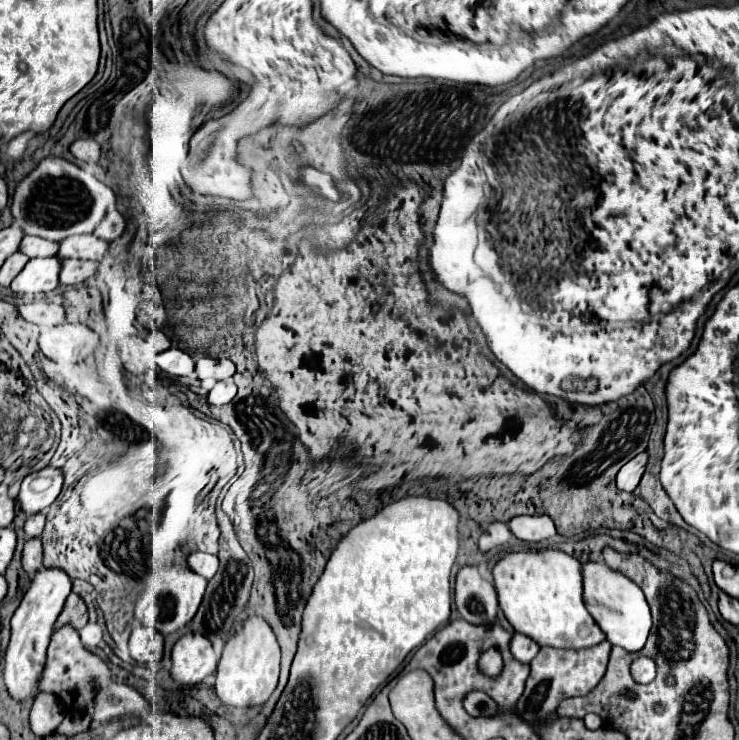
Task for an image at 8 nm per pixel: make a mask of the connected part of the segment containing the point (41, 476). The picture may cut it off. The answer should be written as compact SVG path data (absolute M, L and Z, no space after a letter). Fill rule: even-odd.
M48 465L42 471L32 471L24 477L20 487L20 507L26 515L34 515L38 511L44 511L60 493L64 481L64 473L60 473L56 467Z

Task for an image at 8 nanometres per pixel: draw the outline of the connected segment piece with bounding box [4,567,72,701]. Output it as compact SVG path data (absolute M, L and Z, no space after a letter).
M42 567L34 573L28 591L22 597L22 605L18 605L12 617L12 637L4 655L4 685L16 701L24 701L38 693L36 685L46 661L46 647L70 591L72 579L66 575L66 571L58 567Z

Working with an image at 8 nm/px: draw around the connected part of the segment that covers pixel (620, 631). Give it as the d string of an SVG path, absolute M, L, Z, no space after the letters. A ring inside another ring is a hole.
M584 563L584 603L612 645L618 645L630 653L644 647L652 619L646 597L634 581L618 571L612 571L604 563Z

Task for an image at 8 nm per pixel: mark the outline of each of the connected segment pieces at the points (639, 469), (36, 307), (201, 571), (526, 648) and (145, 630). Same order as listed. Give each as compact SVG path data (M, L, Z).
M640 453L636 455L634 459L630 459L618 473L616 477L616 483L618 483L618 489L620 491L626 491L626 493L634 493L634 489L638 487L642 475L644 475L644 467L646 467L646 461L648 461L648 453Z
M28 303L18 307L20 315L36 325L58 325L64 323L64 309L56 303Z
M196 551L188 557L188 565L194 573L206 577L206 579L212 579L218 571L218 565L220 565L220 559L212 553L202 553L202 551Z
M514 633L512 643L510 643L510 651L512 651L512 655L514 655L520 663L526 663L526 665L528 665L528 663L538 655L540 645L538 645L536 641L532 641L530 637L526 637L526 635Z
M144 625L132 627L130 655L138 663L148 665L150 669L158 671L160 659L162 659L162 645L164 645L162 635L158 635L158 631L154 631L152 627L144 627Z

